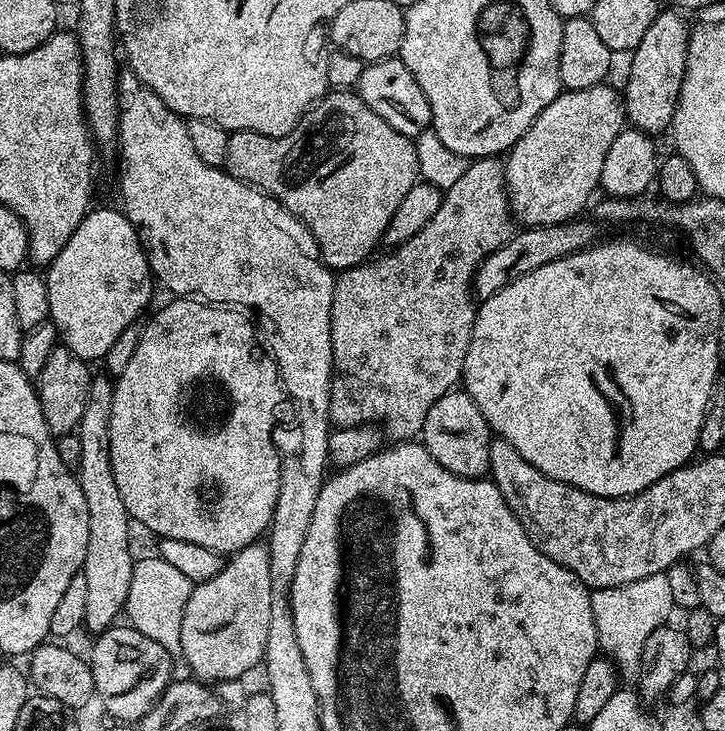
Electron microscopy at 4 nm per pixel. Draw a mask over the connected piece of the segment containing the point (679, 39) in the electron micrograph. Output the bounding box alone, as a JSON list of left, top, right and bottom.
[622,10,690,134]

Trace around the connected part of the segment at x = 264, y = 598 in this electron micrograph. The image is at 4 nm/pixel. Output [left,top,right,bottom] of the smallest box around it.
[182,543,270,682]

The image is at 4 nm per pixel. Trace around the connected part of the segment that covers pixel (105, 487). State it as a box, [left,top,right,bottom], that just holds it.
[74,375,134,634]

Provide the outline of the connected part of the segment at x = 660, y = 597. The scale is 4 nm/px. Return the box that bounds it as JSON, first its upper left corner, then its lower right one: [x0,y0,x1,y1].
[590,572,674,681]

